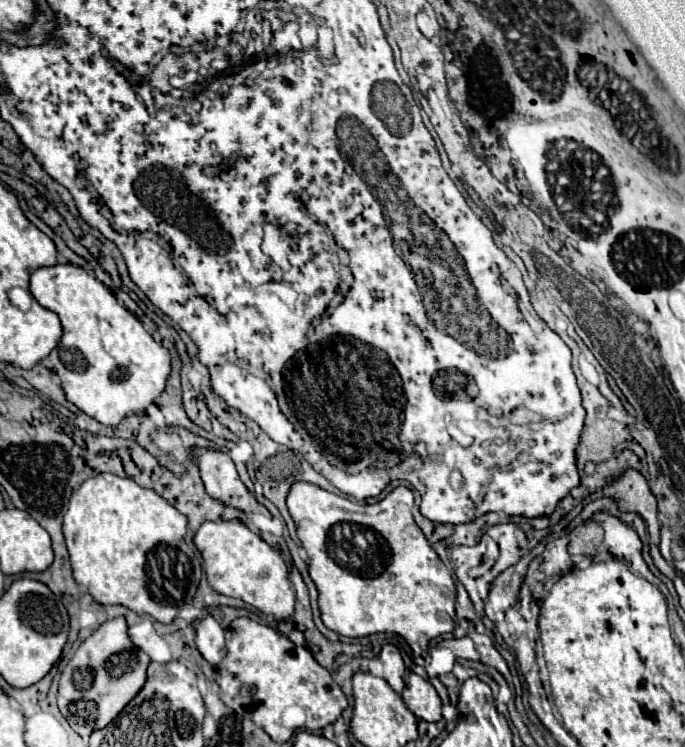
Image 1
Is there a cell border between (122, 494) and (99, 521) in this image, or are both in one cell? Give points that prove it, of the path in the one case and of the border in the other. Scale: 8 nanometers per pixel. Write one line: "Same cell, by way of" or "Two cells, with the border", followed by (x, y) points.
Same cell, by way of (103, 506)

